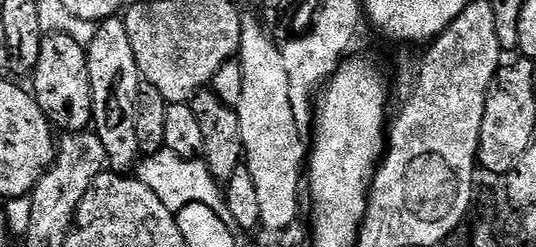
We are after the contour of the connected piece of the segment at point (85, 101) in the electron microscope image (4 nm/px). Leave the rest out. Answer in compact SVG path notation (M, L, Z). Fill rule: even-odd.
M48 32L42 39L38 66L30 74L31 80L30 91L46 114L49 124L64 134L82 132L93 127L92 87L85 45L74 42L74 38L61 32Z

